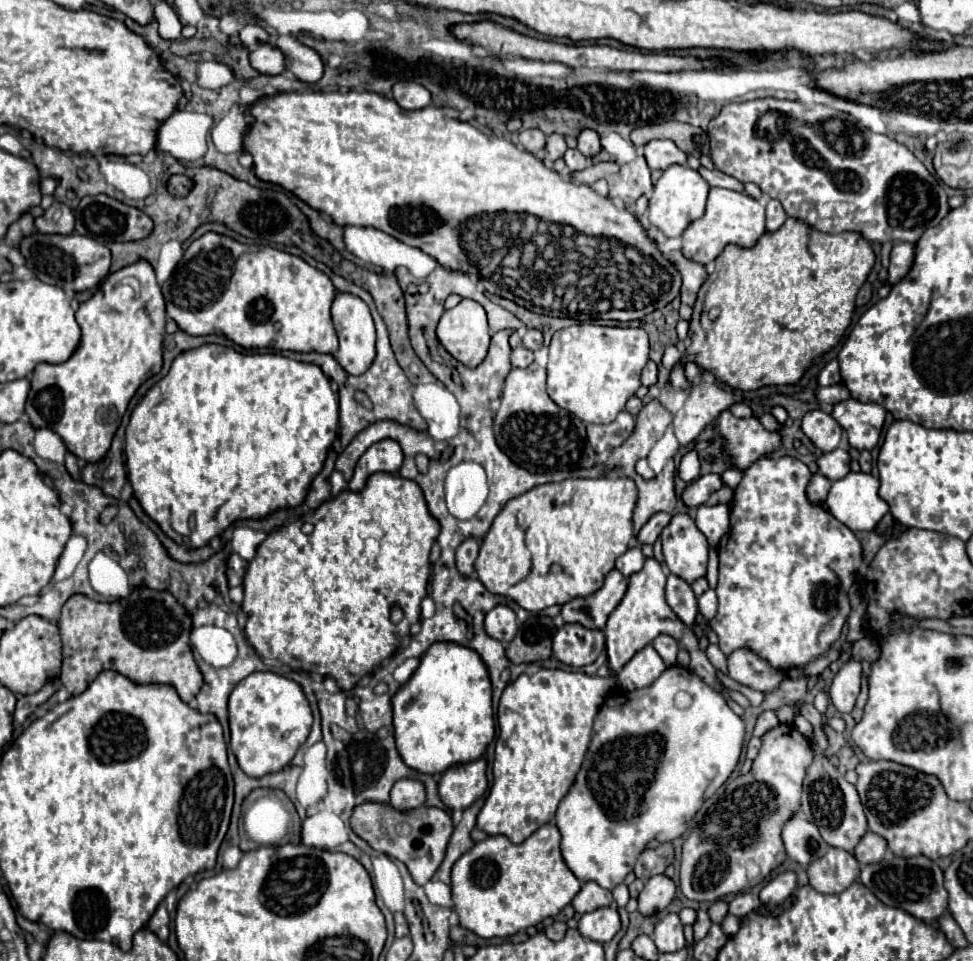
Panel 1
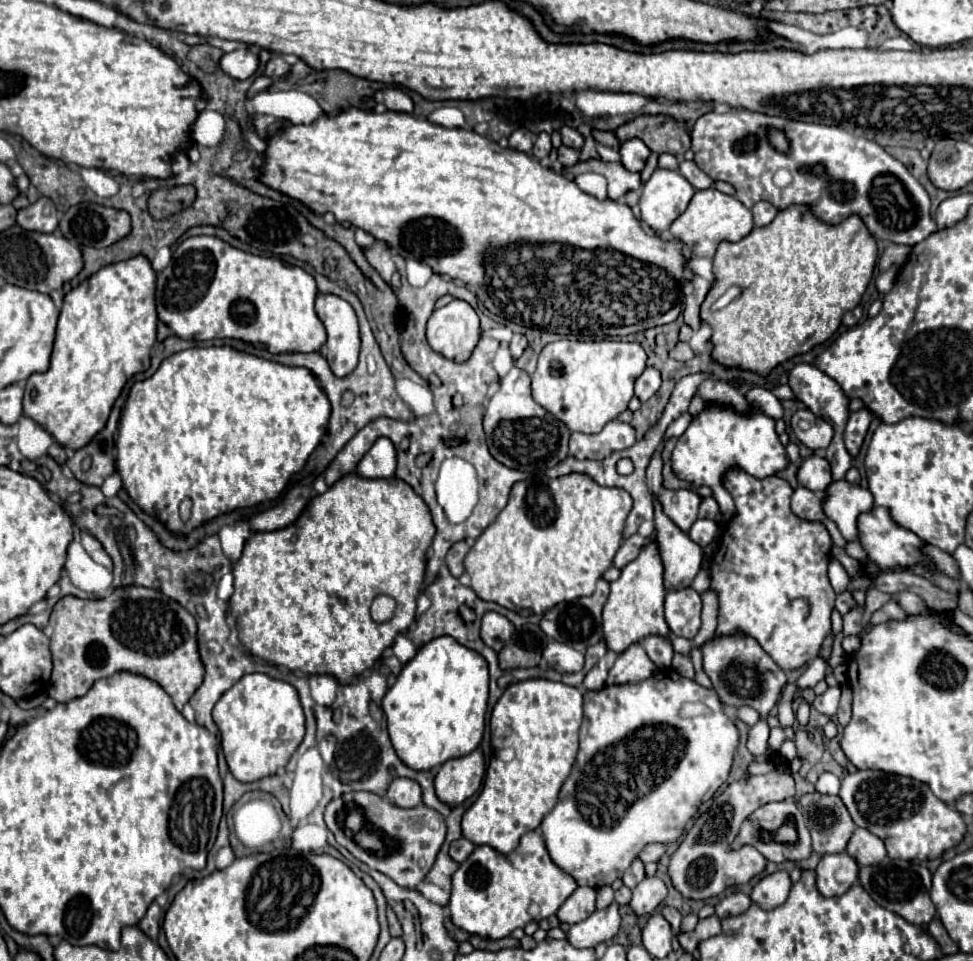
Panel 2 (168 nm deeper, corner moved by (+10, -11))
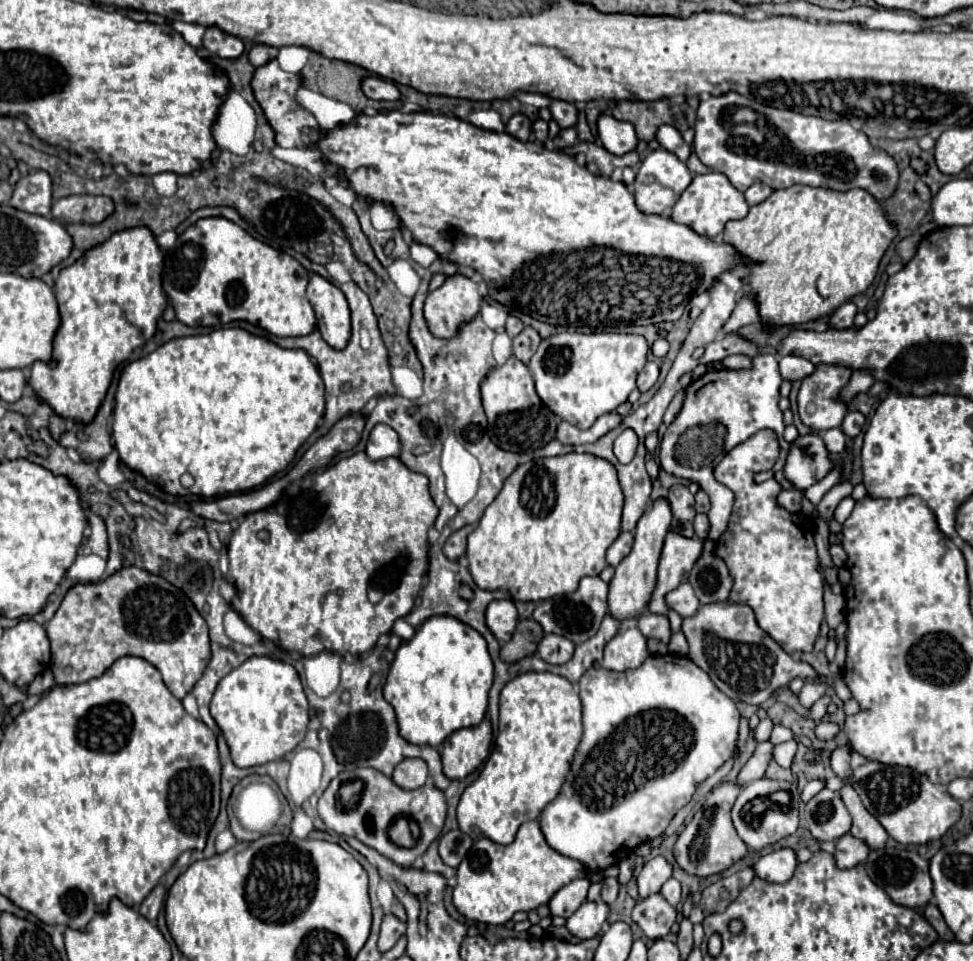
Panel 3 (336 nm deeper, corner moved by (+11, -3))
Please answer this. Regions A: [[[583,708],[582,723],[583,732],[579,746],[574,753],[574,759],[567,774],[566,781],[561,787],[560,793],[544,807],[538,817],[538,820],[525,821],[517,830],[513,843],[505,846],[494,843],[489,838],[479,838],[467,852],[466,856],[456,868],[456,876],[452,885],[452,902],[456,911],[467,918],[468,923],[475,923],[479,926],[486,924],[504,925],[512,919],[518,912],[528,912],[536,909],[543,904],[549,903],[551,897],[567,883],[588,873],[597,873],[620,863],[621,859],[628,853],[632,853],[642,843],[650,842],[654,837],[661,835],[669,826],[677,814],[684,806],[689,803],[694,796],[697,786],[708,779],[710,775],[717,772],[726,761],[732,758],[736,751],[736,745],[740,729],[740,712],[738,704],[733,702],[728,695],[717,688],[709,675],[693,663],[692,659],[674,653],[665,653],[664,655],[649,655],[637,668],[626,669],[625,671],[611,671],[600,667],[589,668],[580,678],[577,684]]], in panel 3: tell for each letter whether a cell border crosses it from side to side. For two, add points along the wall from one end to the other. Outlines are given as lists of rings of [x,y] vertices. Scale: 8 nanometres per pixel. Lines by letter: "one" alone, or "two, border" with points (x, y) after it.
A: two, border (538, 820), (537, 822), (544, 839), (557, 851), (574, 858), (587, 873)

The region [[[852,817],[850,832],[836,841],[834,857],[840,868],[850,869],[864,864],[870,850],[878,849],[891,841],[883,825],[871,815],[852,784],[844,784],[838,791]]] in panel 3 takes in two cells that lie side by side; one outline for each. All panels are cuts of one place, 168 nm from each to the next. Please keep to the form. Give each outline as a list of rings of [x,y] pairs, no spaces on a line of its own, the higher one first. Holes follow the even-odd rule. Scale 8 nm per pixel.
[[[844,784],[838,794],[841,795],[841,800],[852,817],[851,835],[864,840],[870,850],[878,849],[891,841],[883,825],[867,811],[852,784]]]
[[[851,832],[842,835],[836,841],[834,857],[840,868],[850,869],[857,864],[864,864],[869,856],[870,847],[864,840],[857,839]]]

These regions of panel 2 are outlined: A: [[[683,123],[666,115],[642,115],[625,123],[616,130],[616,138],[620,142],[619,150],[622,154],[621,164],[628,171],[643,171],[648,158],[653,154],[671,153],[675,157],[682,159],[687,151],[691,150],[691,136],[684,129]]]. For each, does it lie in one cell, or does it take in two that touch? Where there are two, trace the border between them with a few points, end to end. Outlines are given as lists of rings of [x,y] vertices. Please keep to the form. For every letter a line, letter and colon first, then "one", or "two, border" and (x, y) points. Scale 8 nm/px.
A: two, border (620, 144), (629, 138), (636, 137), (649, 148), (651, 153)

